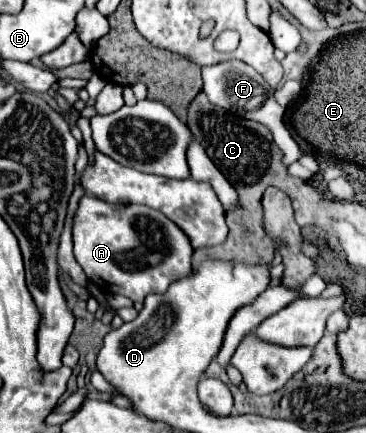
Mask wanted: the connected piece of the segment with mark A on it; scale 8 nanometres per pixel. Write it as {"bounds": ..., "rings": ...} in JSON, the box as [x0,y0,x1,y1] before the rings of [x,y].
{"bounds":[73,195,193,301],"rings":[[[83,195],[73,221],[73,243],[73,253],[77,257],[77,263],[87,273],[87,279],[95,283],[101,291],[123,293],[131,301],[143,301],[151,293],[165,293],[173,281],[191,273],[193,247],[189,237],[161,211],[147,205],[115,205],[93,195]]]}

